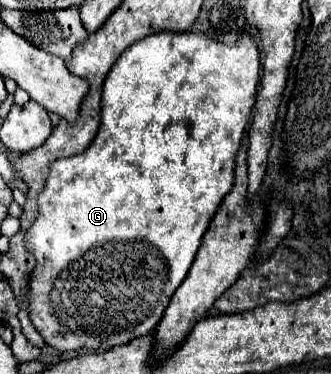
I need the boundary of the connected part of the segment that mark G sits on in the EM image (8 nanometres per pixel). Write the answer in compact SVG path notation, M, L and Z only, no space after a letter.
M157 32L135 42L129 50L125 50L103 84L103 100L101 100L101 126L89 148L73 158L55 160L49 166L49 176L45 180L43 192L39 194L39 216L33 226L25 234L25 248L35 256L35 268L31 272L31 306L29 318L35 330L43 336L45 344L59 352L67 350L95 350L105 352L115 346L129 344L139 336L147 336L153 332L161 314L165 312L173 292L185 280L195 254L199 250L201 238L207 232L207 226L217 212L225 194L233 188L235 182L235 156L241 146L243 132L251 120L251 110L255 106L257 86L259 86L259 50L249 34L243 34L243 40L227 46L223 42L211 40L207 34L193 32Z

